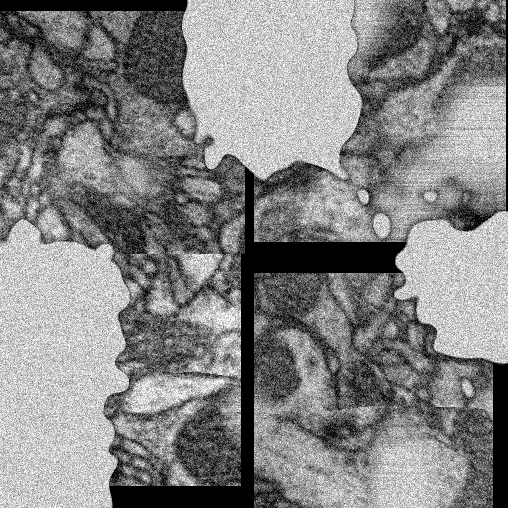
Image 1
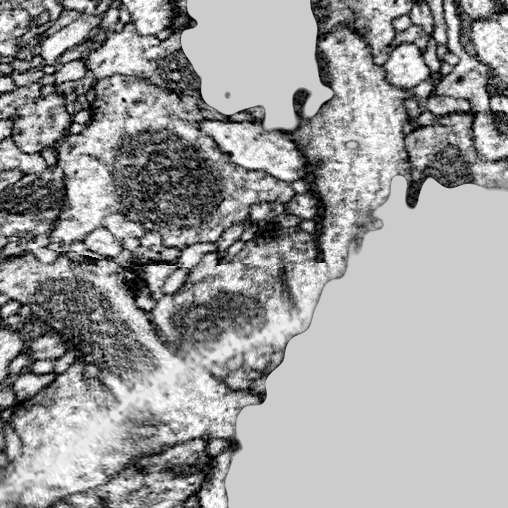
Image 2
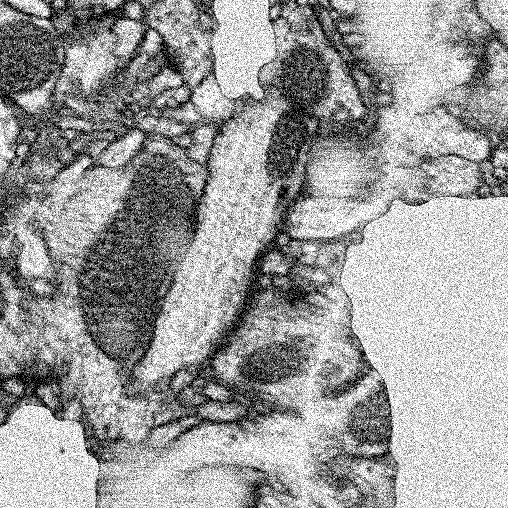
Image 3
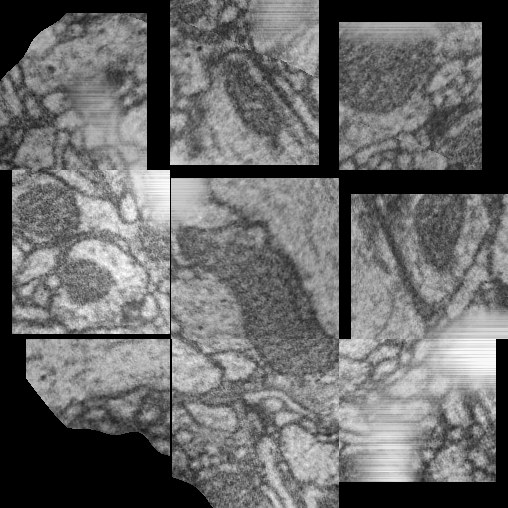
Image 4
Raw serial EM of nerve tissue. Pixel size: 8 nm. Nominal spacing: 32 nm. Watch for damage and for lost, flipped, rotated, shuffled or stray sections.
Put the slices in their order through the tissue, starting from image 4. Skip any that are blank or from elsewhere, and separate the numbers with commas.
4, 1, 3, 2

